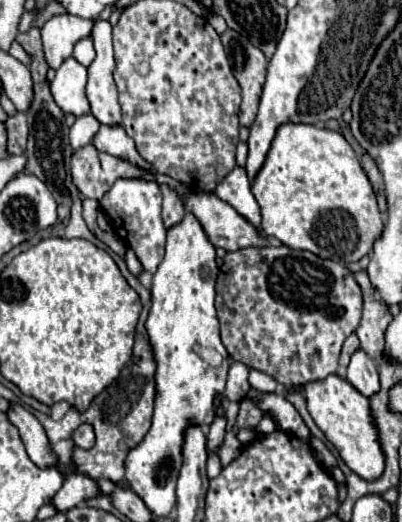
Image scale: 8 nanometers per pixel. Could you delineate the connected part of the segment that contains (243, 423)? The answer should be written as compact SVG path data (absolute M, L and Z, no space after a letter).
M244 397L240 401L240 411L238 411L238 417L234 423L234 433L238 433L240 429L254 429L262 417L274 417L274 415L270 411L260 409L252 399Z

